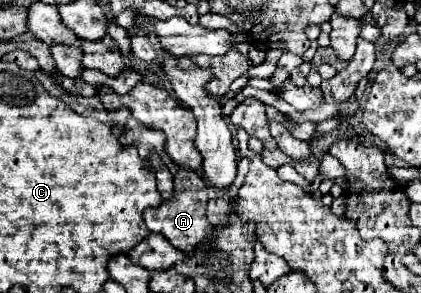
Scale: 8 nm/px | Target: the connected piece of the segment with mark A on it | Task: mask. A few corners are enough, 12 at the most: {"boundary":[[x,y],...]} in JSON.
{"boundary":[[181,168],[173,198],[147,208],[143,220],[189,254],[209,238],[209,184]]}

